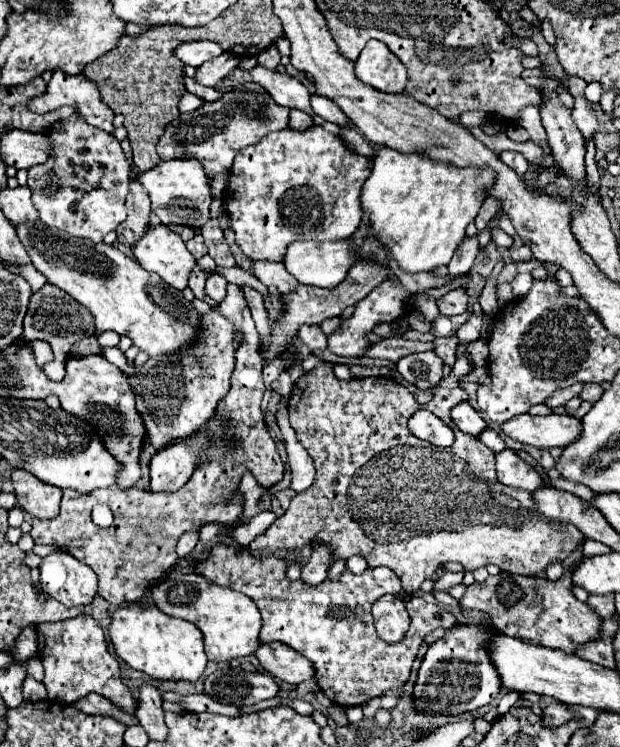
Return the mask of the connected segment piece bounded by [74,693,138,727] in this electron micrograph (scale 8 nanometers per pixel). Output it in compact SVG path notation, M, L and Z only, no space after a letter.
M88 693L80 701L76 701L74 707L80 709L80 711L84 711L84 713L88 713L88 715L110 715L110 717L122 721L128 727L130 725L138 725L138 717L134 713L128 713L126 715L126 711L118 709L118 705L106 701L106 697L98 695L98 693Z

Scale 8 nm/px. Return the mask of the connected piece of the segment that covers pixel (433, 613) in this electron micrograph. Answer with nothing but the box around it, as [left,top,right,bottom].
[196,543,456,707]

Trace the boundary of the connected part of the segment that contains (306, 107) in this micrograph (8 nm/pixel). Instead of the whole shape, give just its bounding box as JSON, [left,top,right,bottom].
[216,67,314,117]

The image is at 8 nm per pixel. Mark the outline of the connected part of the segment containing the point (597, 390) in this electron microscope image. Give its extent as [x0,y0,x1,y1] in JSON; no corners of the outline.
[580,385,604,403]

